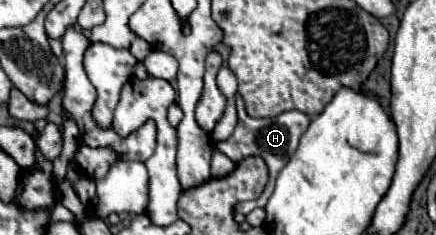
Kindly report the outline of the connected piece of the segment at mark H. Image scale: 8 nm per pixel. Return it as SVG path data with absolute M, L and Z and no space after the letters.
M238 93L236 94L236 110L238 117L236 130L234 130L234 134L232 134L226 142L216 144L216 150L224 152L224 154L226 154L232 162L236 162L236 164L238 164L240 160L248 158L248 156L260 156L260 158L264 158L264 162L266 162L266 166L268 166L268 170L270 170L270 176L268 176L268 182L266 182L266 188L264 188L262 196L260 196L258 200L238 202L238 204L234 206L236 212L248 214L250 210L254 210L254 208L258 208L258 206L260 206L260 208L266 206L266 202L268 202L268 198L270 198L270 194L272 194L272 190L274 190L276 176L278 176L280 170L286 166L286 162L288 162L290 156L294 154L294 150L298 148L298 140L300 140L300 136L306 132L306 128L308 128L308 124L310 124L310 118L308 118L304 112L300 112L300 110L282 112L282 114L276 116L276 118L250 118L250 116L246 114L246 110L244 110L244 101Z

